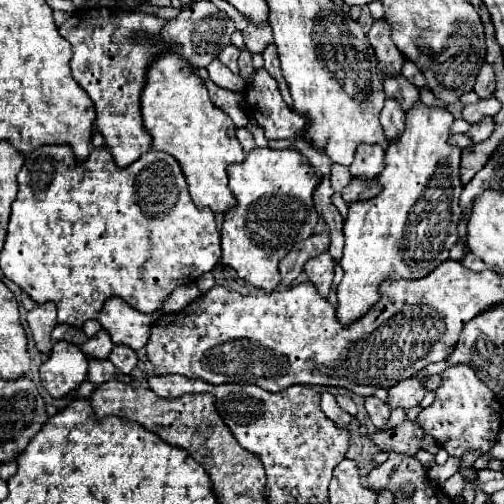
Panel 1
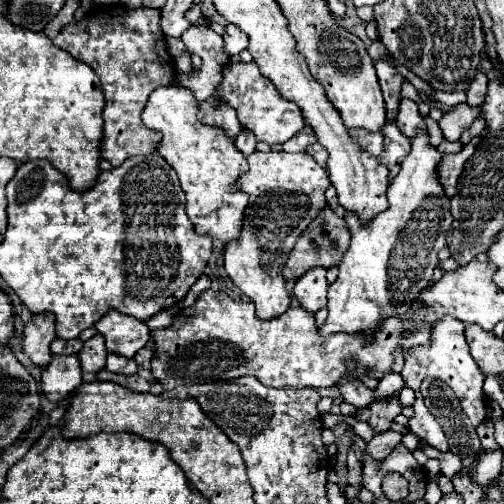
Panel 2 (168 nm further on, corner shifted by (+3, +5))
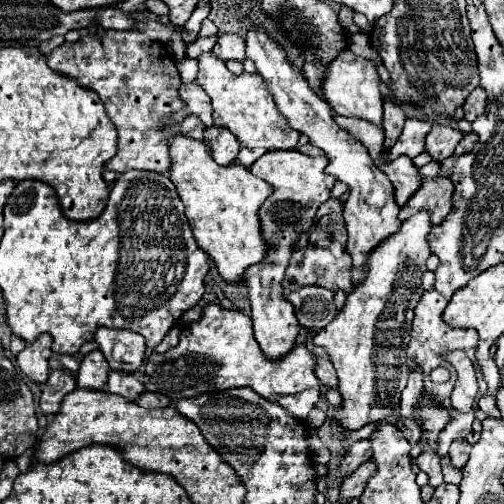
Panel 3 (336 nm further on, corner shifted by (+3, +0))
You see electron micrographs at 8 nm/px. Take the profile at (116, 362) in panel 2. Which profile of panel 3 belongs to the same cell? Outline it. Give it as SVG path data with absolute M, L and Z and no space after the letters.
M111 371L109 379L107 379L107 391L133 401L137 395L141 395L145 391L145 387L133 373L115 373L115 371Z

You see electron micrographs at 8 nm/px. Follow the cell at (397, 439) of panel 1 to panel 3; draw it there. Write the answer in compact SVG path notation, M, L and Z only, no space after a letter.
M367 459L363 465L359 465L359 469L355 469L355 473L351 473L351 477L347 477L347 481L341 483L341 503L349 501L351 497L359 497L373 473L375 473L375 461Z

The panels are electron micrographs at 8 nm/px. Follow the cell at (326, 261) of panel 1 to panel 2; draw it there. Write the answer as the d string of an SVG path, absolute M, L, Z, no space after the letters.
M313 268L313 272L307 272L307 276L301 276L293 288L295 298L307 312L317 312L327 306L327 278L325 268Z

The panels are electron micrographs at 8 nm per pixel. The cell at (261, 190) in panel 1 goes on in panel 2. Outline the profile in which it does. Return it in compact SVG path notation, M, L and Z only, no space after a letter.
M253 152L247 156L249 172L237 184L249 194L241 238L225 248L225 270L235 286L255 304L259 320L273 320L291 306L291 294L281 274L297 236L327 206L327 172L307 152Z

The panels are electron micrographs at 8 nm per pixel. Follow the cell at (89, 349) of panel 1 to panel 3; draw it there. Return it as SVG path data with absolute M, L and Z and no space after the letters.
M99 349L87 353L81 361L79 373L77 373L77 385L87 389L105 389L109 375L109 365Z

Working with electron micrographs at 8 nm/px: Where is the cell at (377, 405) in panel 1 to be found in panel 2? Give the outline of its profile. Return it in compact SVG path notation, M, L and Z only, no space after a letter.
M341 378L337 382L337 388L343 396L345 402L353 404L355 408L365 408L373 402L373 390L369 390L365 384L361 384L359 380L351 380L351 378Z

